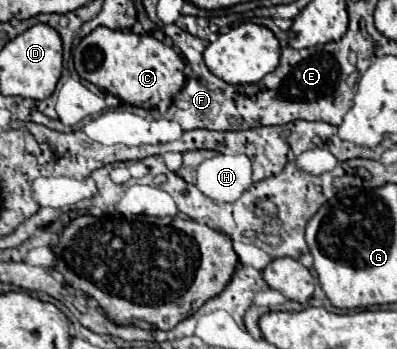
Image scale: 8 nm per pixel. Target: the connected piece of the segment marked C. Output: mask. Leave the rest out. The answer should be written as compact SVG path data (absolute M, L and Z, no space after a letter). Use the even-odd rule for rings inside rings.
M97 27L77 45L75 53L77 73L95 83L105 93L117 95L123 103L137 105L143 109L153 109L163 99L171 99L185 85L185 61L167 43L155 39L153 35L135 35L133 31L115 31L109 27Z

